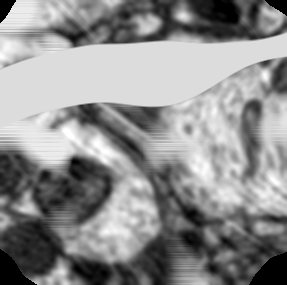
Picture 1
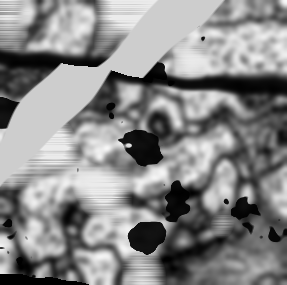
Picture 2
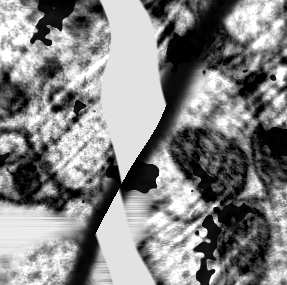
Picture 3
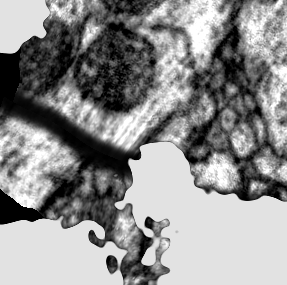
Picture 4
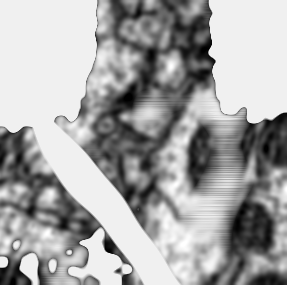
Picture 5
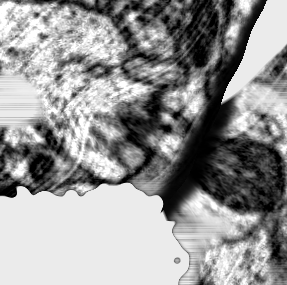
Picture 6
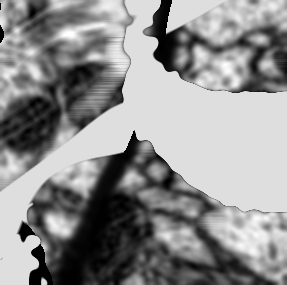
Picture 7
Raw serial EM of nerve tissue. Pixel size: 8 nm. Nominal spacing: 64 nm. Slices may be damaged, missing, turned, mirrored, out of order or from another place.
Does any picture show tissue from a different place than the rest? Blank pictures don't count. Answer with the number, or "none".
2

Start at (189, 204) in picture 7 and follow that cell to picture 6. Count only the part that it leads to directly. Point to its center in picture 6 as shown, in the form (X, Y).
(170, 73)

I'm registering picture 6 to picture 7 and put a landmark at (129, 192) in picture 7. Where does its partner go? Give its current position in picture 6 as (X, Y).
(186, 84)

